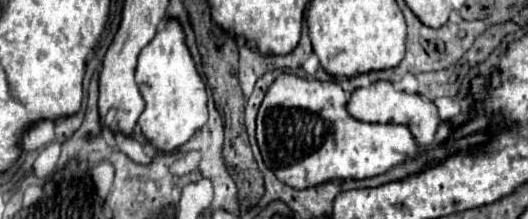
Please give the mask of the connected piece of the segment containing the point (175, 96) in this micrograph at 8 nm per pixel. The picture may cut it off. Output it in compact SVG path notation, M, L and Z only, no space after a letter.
M167 20L155 38L143 48L137 64L137 84L147 102L139 116L143 136L159 152L175 152L207 122L207 88L197 74L195 62L177 20Z

